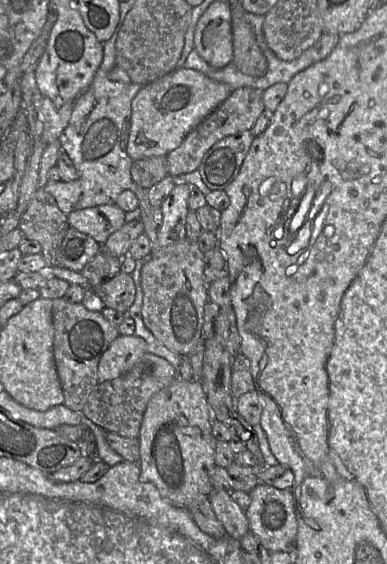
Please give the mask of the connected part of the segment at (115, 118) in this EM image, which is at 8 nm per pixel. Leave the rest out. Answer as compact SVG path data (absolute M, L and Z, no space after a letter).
M118 23L112 37L103 44L103 60L101 66L88 90L74 101L69 123L59 137L61 149L72 160L78 172L78 178L70 182L49 180L43 187L46 192L54 197L59 209L67 216L76 210L99 205L115 204L118 196L124 190L131 190L132 186L135 185L131 176L131 167L134 161L127 153L127 144L131 123L132 100L143 86L132 82L113 82L108 78L108 73L116 66L116 41L122 25L123 23Z

